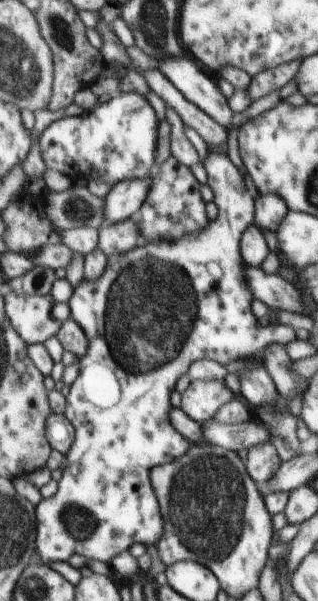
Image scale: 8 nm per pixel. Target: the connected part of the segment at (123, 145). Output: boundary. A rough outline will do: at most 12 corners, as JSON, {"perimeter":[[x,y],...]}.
{"perimeter":[[121,93],[39,135],[48,168],[77,181],[150,179],[159,121]]}

